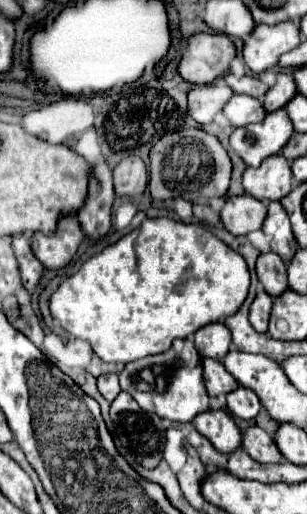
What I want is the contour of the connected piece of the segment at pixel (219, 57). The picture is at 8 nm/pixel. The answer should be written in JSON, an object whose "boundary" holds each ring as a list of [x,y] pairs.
{"boundary":[[[192,34],[188,40],[188,48],[182,54],[176,70],[190,84],[208,84],[228,70],[228,64],[234,56],[236,56],[236,48],[228,36],[224,36],[224,34]]]}

